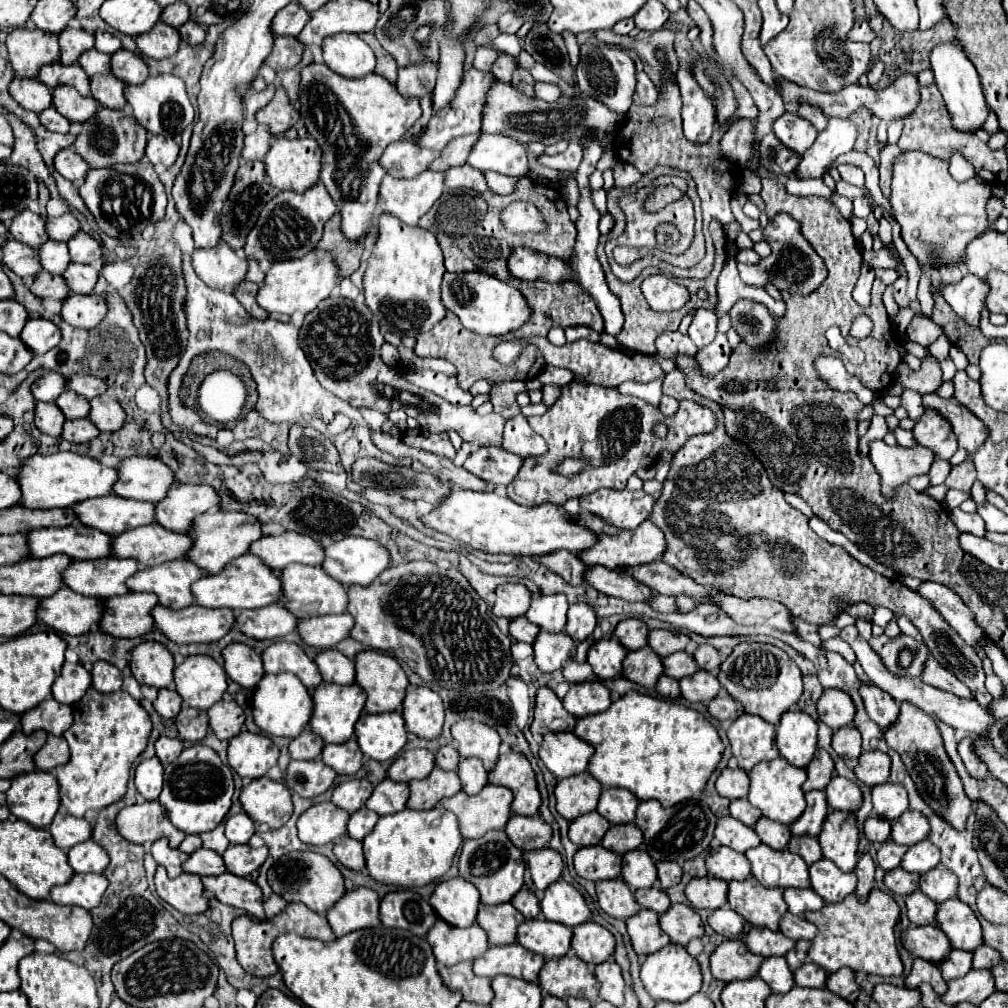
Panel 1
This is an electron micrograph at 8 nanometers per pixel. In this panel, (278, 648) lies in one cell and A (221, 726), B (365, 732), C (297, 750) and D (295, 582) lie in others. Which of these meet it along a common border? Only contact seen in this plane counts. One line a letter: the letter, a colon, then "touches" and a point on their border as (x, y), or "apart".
A: apart
B: apart
C: apart
D: apart

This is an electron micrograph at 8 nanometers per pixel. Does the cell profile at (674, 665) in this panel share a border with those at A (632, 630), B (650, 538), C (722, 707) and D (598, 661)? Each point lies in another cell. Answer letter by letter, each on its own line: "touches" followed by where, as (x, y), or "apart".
A: apart
B: apart
C: apart
D: apart

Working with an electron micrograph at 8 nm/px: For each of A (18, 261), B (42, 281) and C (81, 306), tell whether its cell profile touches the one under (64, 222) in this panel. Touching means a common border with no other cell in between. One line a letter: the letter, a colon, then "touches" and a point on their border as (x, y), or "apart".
A: apart
B: apart
C: apart

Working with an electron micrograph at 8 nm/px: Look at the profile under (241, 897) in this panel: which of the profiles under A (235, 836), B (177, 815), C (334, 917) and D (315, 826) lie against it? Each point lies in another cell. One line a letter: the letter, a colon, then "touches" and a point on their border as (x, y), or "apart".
A: apart
B: apart
C: apart
D: apart

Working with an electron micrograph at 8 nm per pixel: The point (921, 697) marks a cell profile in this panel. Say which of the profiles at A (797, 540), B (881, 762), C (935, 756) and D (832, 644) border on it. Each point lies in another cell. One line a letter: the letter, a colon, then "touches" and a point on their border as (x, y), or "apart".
A: touches (980, 702)
B: apart
C: touches (919, 708)
D: touches (846, 644)

